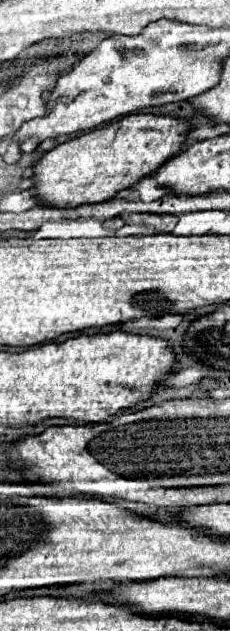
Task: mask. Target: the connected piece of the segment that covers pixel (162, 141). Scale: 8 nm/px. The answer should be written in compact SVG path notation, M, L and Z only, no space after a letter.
M127 115L111 125L97 127L75 139L69 139L41 155L31 167L35 183L31 191L43 207L77 207L81 203L97 203L115 197L139 179L151 175L169 157L181 151L189 123L175 117Z

